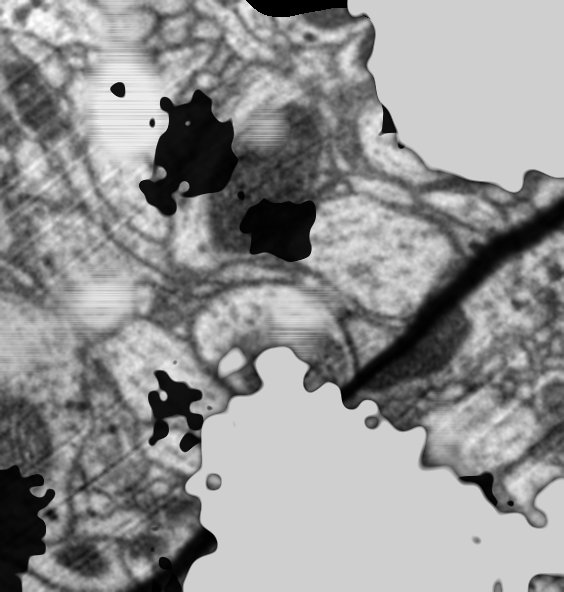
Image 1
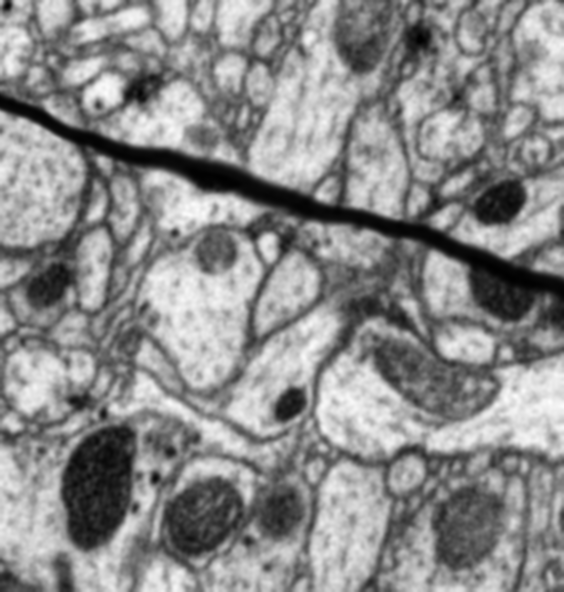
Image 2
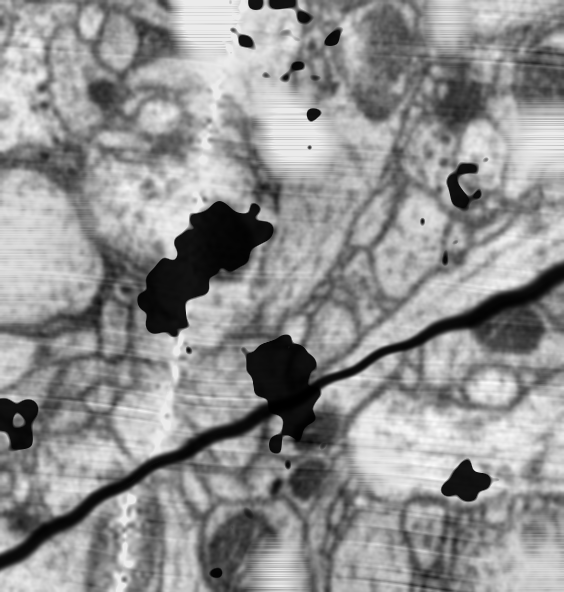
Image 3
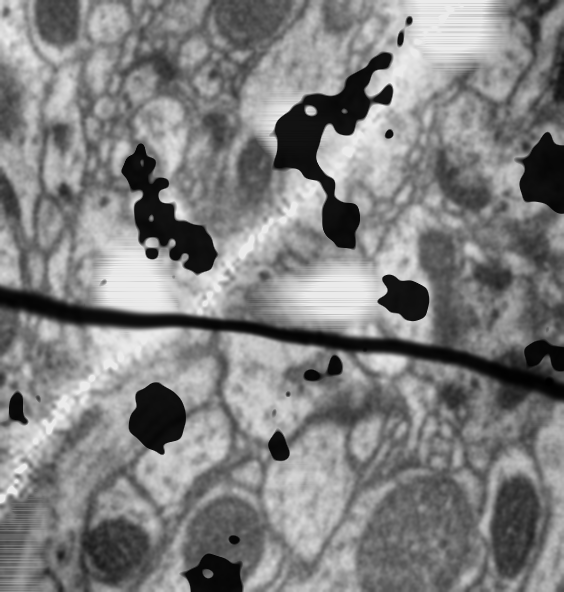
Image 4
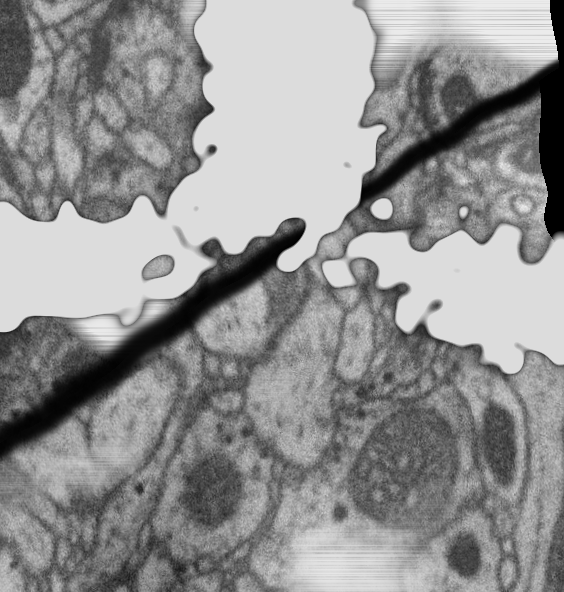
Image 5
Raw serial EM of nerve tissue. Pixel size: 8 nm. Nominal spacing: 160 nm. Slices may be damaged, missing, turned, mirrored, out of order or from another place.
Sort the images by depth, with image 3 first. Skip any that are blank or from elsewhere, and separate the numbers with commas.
3, 2, 4, 5, 1

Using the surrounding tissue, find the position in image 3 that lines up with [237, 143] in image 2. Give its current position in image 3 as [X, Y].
[266, 168]

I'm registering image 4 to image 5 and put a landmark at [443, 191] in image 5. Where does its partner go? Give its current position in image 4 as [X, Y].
[471, 293]

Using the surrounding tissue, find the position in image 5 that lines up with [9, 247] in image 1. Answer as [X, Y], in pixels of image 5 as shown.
[233, 537]

